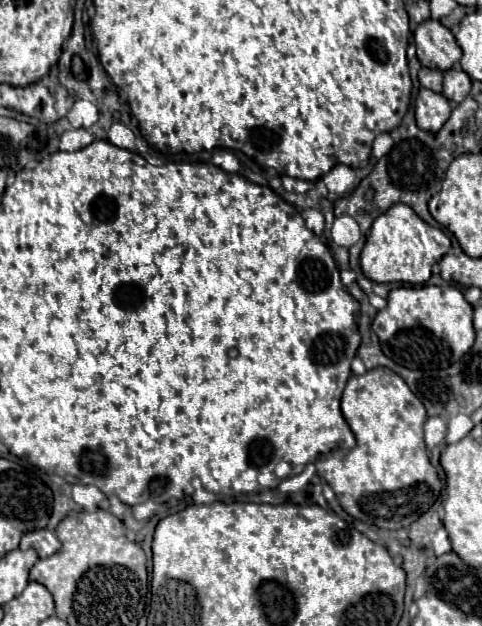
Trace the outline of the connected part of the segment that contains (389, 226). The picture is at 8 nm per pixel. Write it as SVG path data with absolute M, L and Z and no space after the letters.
M393 205L389 211L379 215L361 251L361 269L367 279L375 283L411 283L423 285L431 277L431 267L449 251L449 237L427 225L409 205Z

